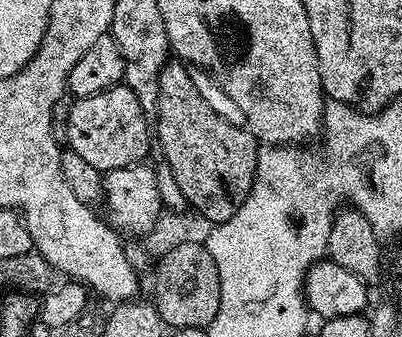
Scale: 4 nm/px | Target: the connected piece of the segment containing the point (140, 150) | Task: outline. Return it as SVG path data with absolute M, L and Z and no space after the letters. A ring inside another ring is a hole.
M122 83L109 87L97 95L78 98L71 105L67 127L66 144L69 146L70 152L81 155L81 159L85 159L85 163L90 163L103 173L140 164L146 158L143 156L153 149L153 129L149 124L148 114L144 113L141 103L137 103L137 95L133 95L133 91L129 91L129 87Z

